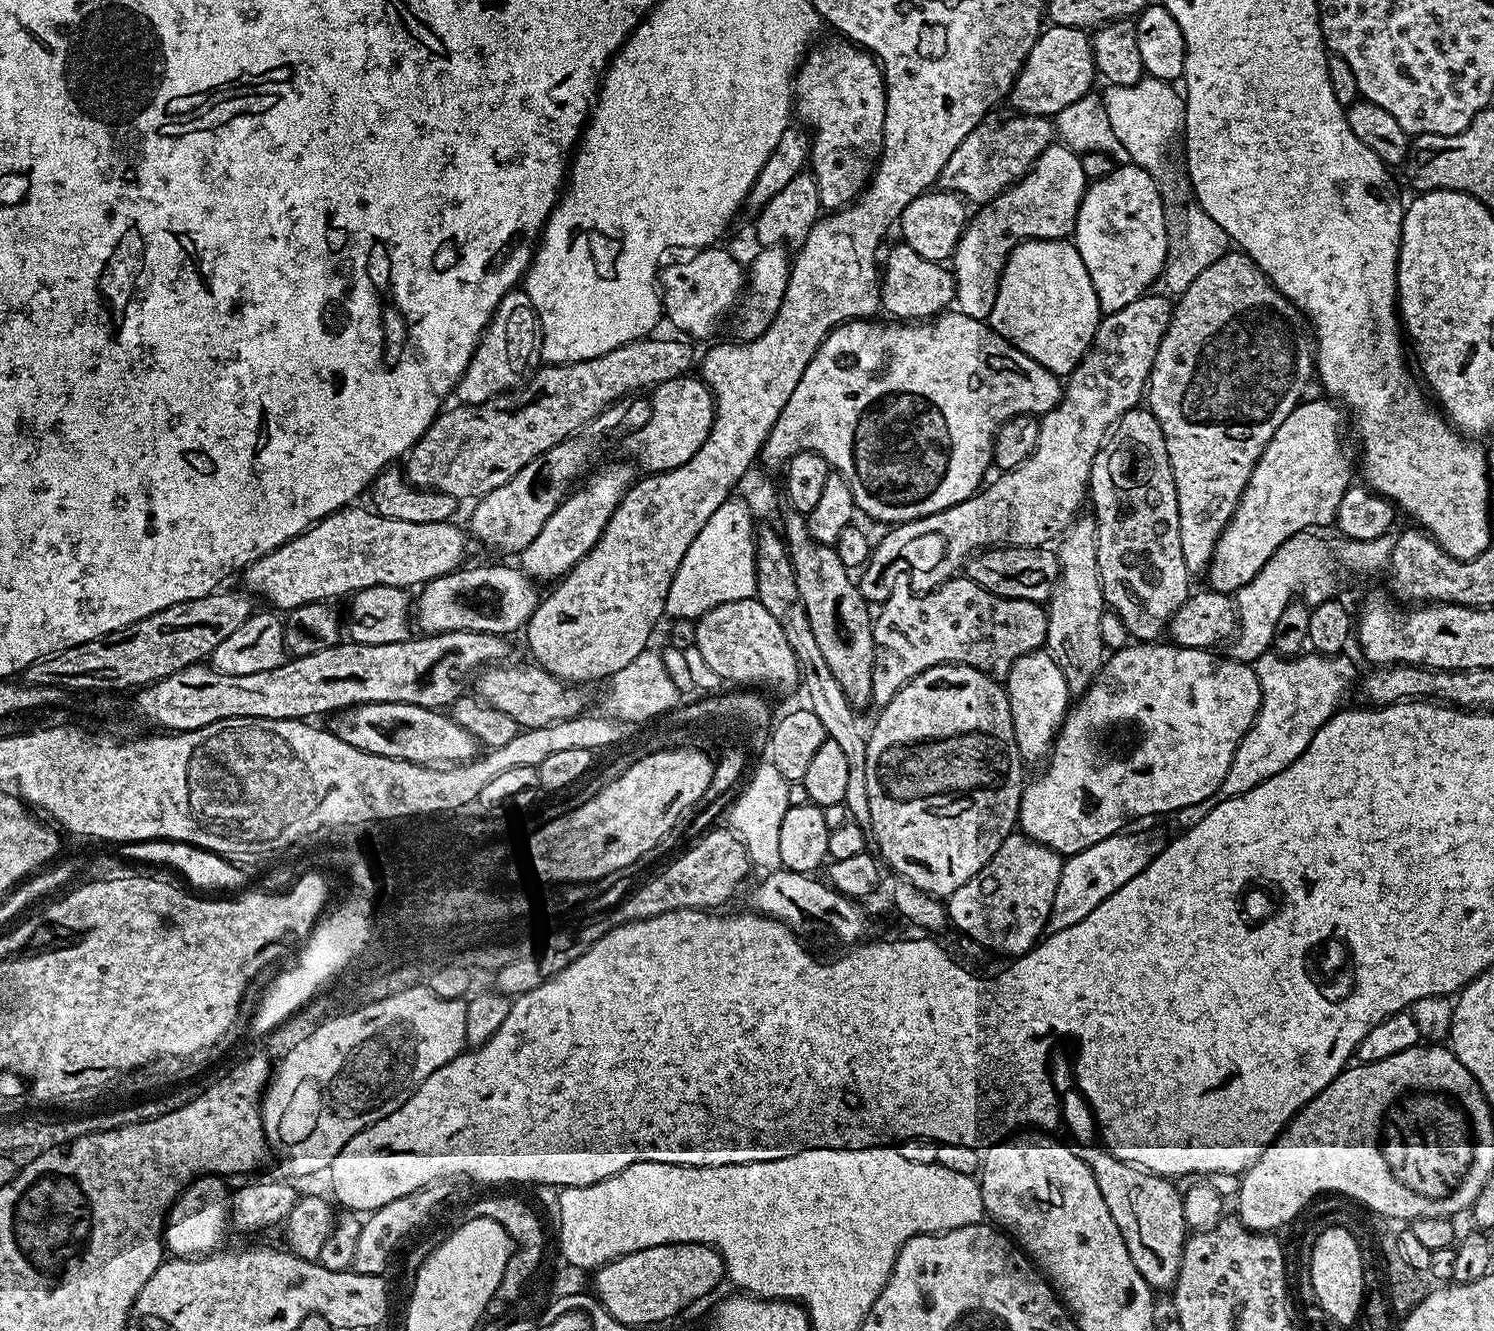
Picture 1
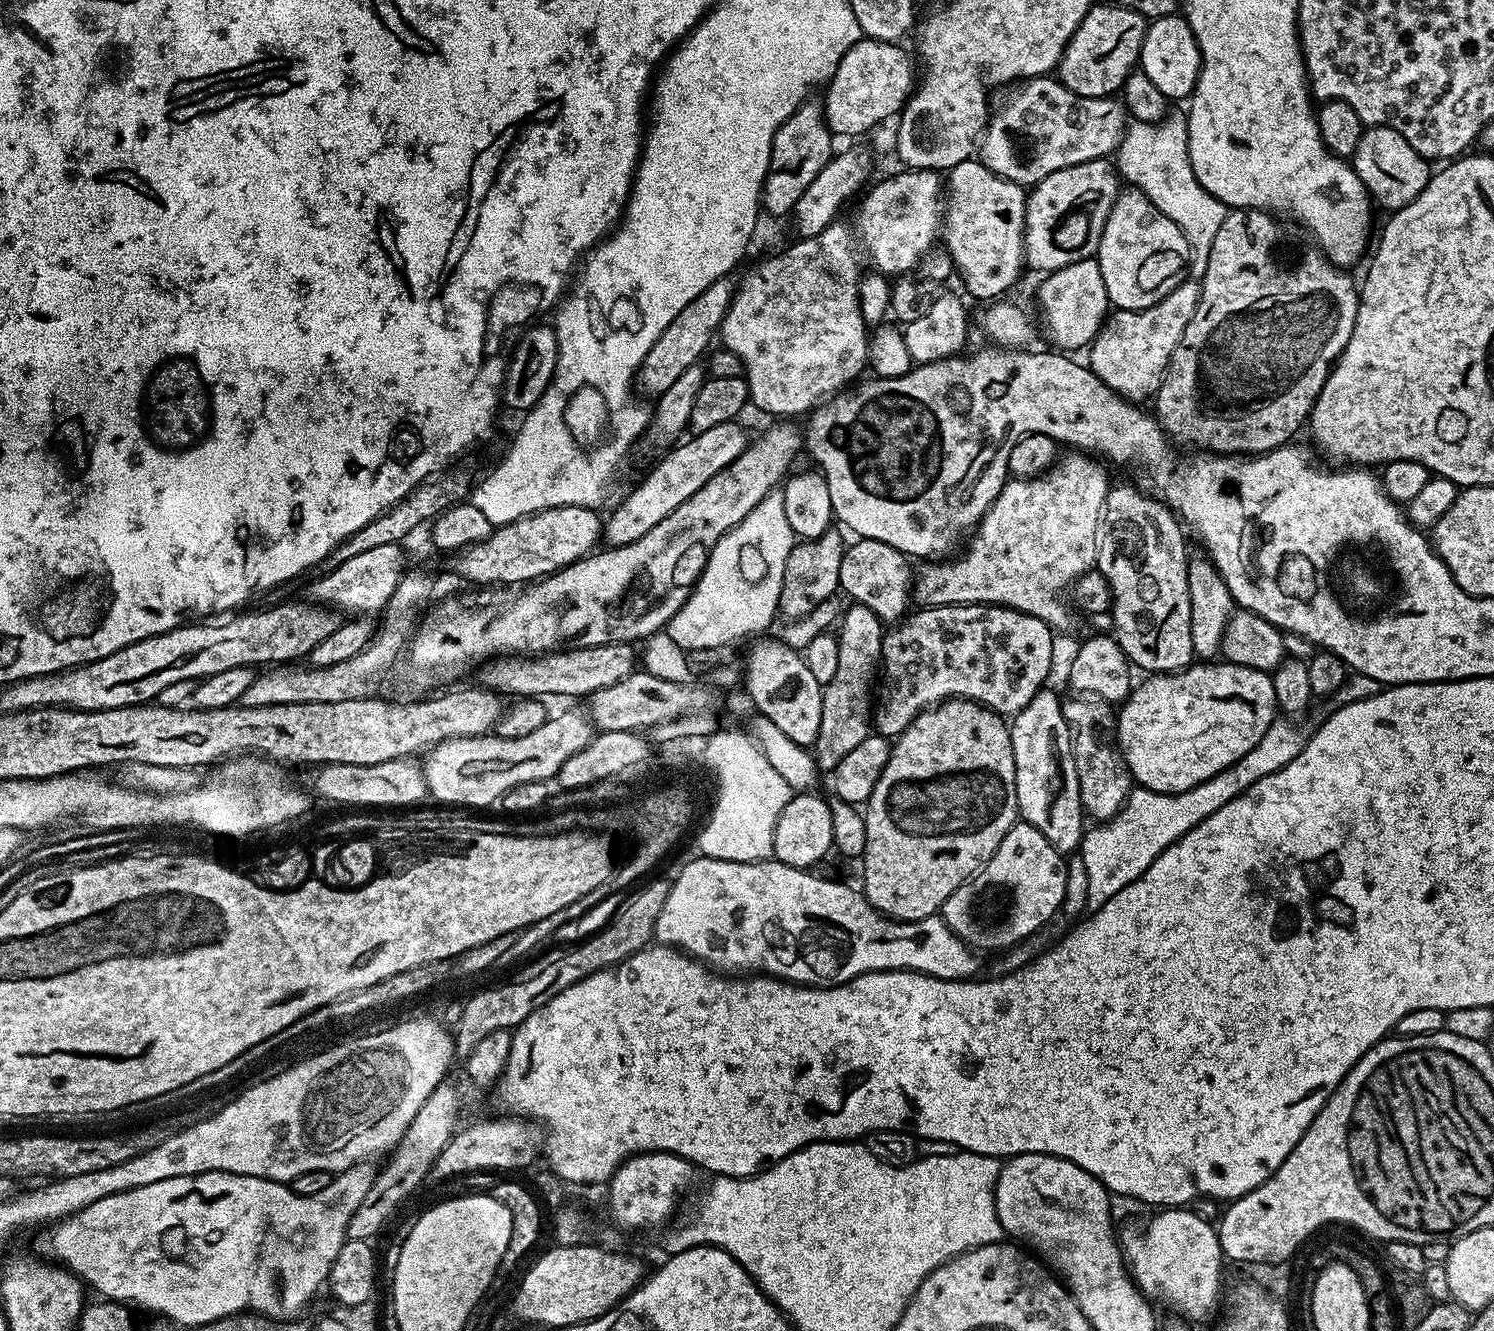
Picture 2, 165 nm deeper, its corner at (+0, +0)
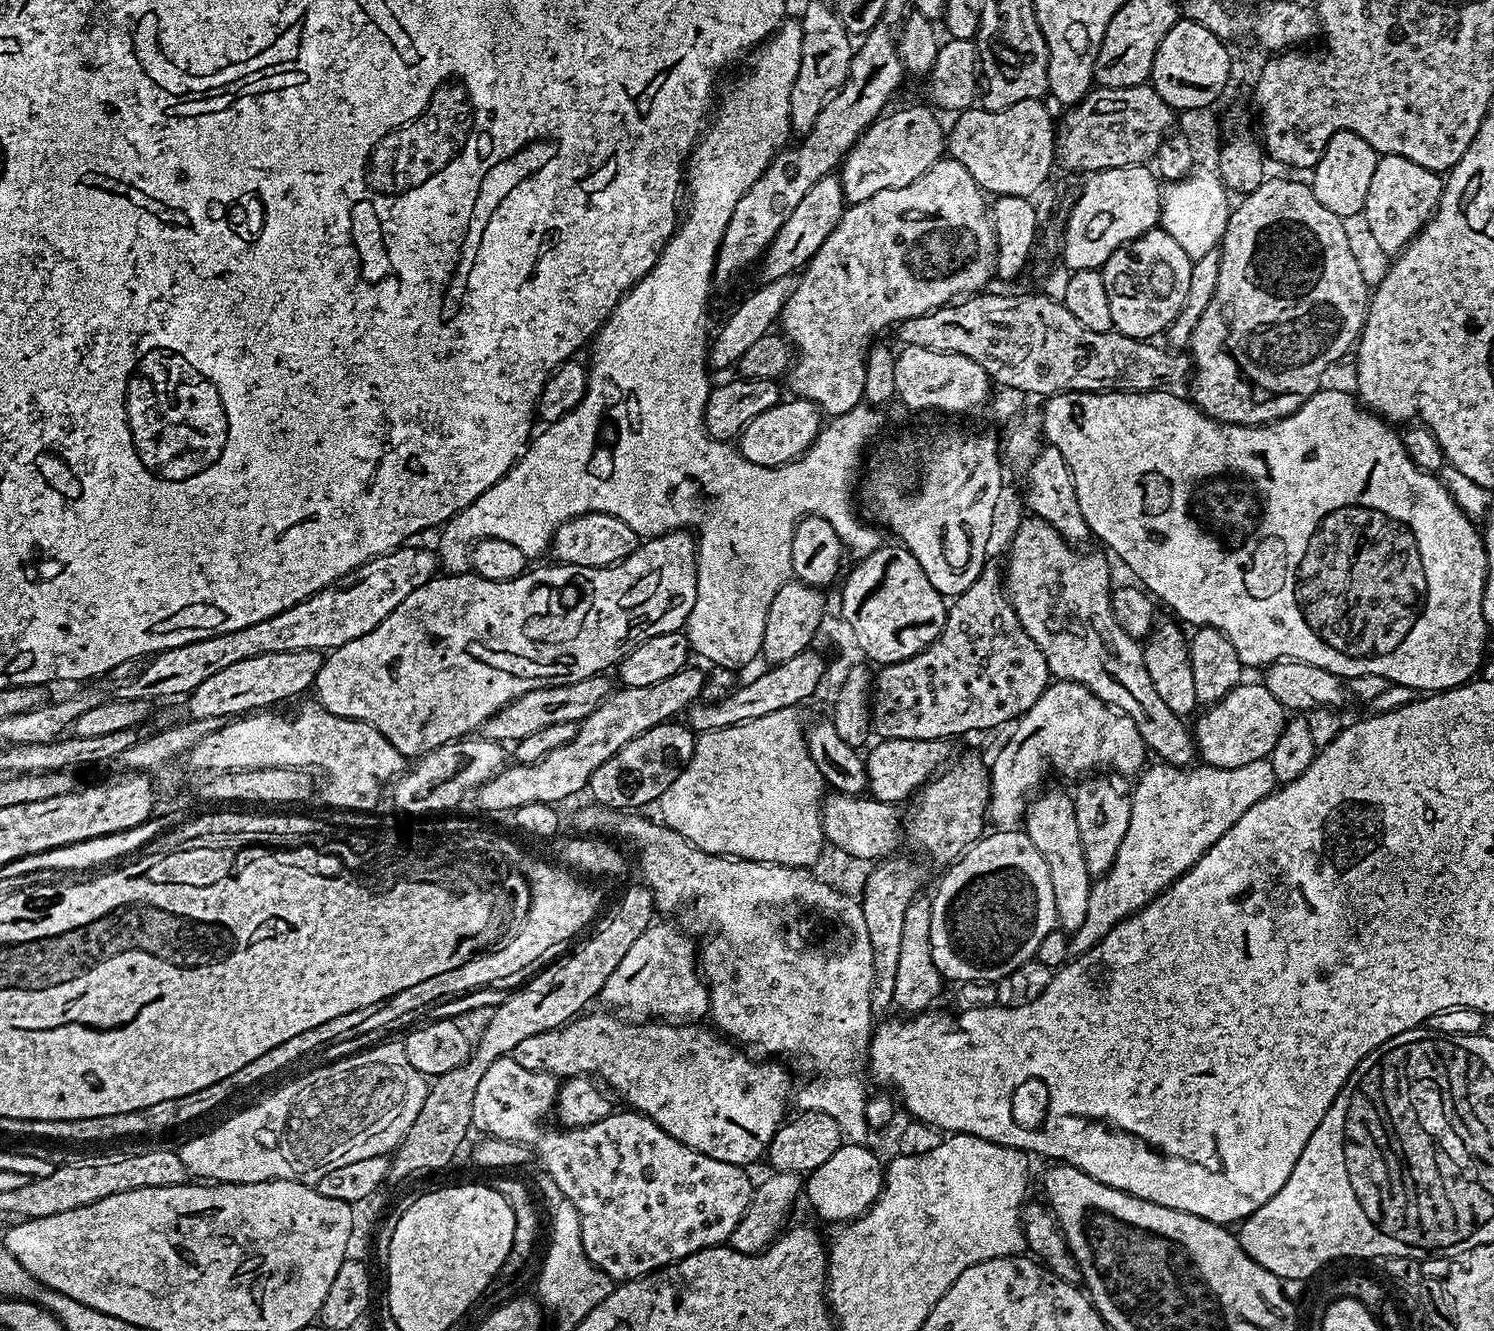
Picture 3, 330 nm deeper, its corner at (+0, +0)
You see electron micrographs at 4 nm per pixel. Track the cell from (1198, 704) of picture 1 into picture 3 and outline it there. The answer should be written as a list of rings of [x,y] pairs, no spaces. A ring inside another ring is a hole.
[[[1242,682],[1217,704],[1205,707],[1203,711],[1195,717],[1194,739],[1199,759],[1209,768],[1246,766],[1246,762],[1267,758],[1274,750],[1274,742],[1278,742],[1278,734],[1282,734],[1286,723],[1286,709],[1278,702],[1278,698],[1274,698],[1274,694],[1270,694],[1270,690],[1266,690],[1262,682]]]

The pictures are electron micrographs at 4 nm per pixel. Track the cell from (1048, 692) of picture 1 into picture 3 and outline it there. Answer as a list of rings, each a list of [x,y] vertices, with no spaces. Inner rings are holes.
[[[1047,788],[1027,805],[1022,817],[1022,828],[1027,832],[1030,842],[1038,846],[1038,854],[1046,858],[1050,882],[1054,885],[1056,919],[1059,927],[1071,934],[1078,930],[1078,926],[1082,926],[1086,918],[1086,906],[1090,906],[1090,890],[1094,880],[1086,870],[1086,854],[1082,854],[1082,838],[1078,838],[1078,818],[1074,818],[1073,793],[1063,792],[1060,788]]]

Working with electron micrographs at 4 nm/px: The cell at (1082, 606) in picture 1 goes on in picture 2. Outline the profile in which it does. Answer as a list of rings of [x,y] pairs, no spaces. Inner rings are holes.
[[[1076,694],[1073,700],[1065,699],[1064,717],[1072,735],[1072,753],[1074,754],[1074,770],[1078,770],[1078,790],[1080,791],[1080,805],[1084,808],[1085,817],[1092,822],[1103,822],[1114,818],[1118,810],[1126,802],[1128,793],[1134,787],[1131,772],[1128,771],[1124,757],[1116,742],[1117,713],[1113,705],[1106,700],[1098,700],[1087,694]]]

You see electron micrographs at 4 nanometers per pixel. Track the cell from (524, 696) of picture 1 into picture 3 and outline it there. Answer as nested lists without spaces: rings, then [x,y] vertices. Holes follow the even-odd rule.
[[[816,650],[802,654],[794,654],[794,658],[781,664],[765,667],[761,676],[756,676],[745,688],[736,688],[729,696],[716,700],[713,704],[697,702],[688,709],[686,723],[693,733],[712,734],[715,728],[732,728],[743,726],[754,718],[766,718],[766,714],[774,714],[774,710],[786,710],[800,706],[803,700],[811,701],[817,689],[818,680],[826,667],[826,660]]]

